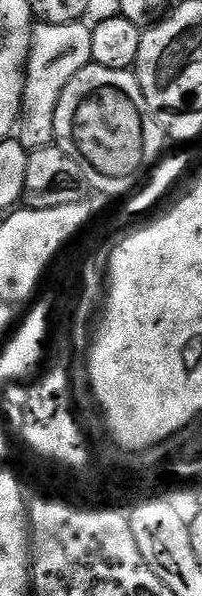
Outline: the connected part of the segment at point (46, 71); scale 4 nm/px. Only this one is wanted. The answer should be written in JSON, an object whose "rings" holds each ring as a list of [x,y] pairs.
{"rings":[[[39,21],[30,30],[29,63],[26,66],[21,115],[17,124],[17,138],[27,150],[54,142],[54,111],[59,95],[74,75],[92,62],[91,27],[85,24],[83,21],[67,24]]]}

